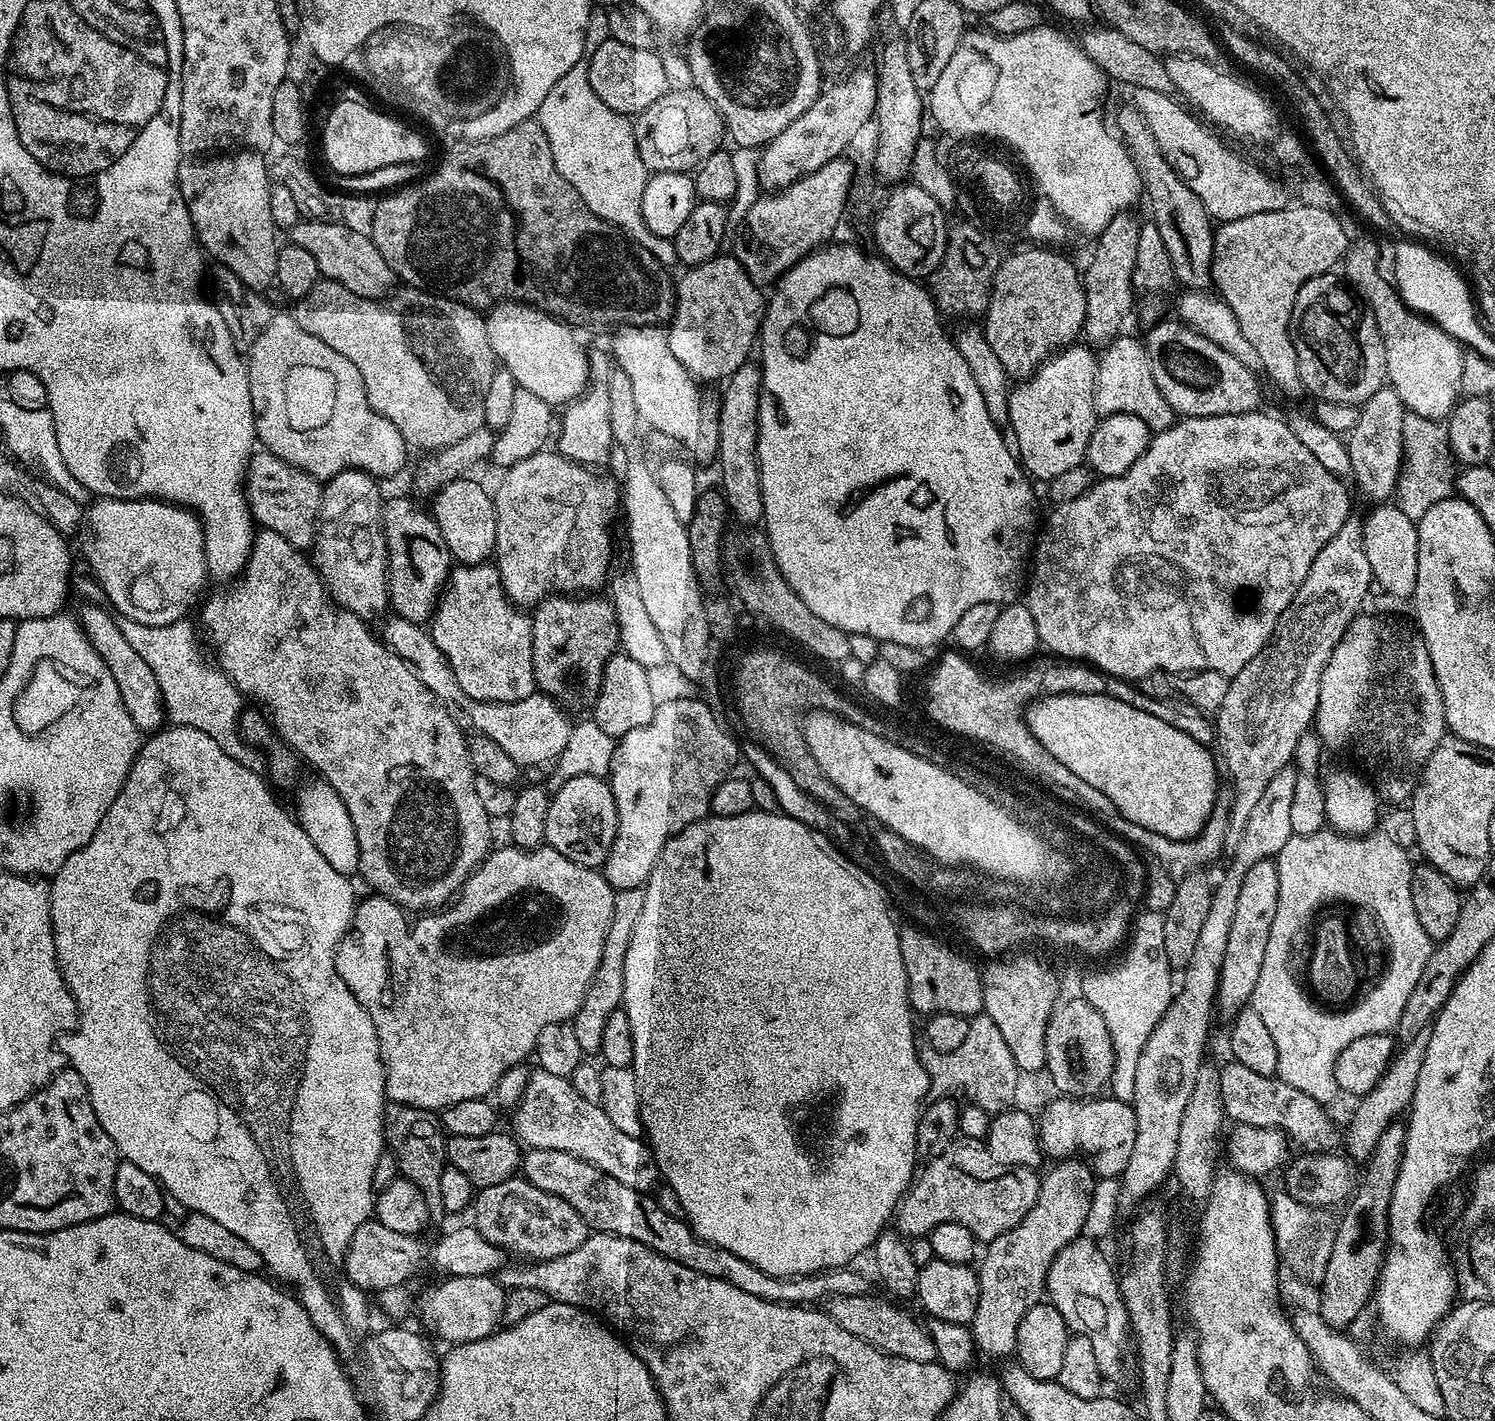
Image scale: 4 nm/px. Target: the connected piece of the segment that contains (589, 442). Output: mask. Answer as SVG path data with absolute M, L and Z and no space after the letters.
M592 352L590 356L591 383L584 392L571 400L569 404L563 405L564 417L558 420L558 435L555 437L555 447L566 458L570 458L579 464L589 466L607 465L610 453L614 445L612 430L610 428L610 390L608 389L608 373L610 371L610 360L607 355L600 352Z

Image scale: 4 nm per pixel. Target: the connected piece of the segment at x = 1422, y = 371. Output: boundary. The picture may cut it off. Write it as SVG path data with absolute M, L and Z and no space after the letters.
M1372 240L1351 245L1342 257L1342 275L1358 293L1376 320L1386 350L1387 383L1402 398L1405 409L1427 420L1443 421L1458 403L1464 382L1464 353L1459 340L1446 334L1427 316L1413 312L1396 291L1396 285L1380 273L1380 248Z

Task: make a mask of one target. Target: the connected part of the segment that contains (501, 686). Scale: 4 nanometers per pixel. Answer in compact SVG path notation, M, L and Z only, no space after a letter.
M495 563L461 564L453 567L436 601L436 611L430 617L430 631L438 650L446 654L458 686L475 700L486 702L518 702L537 691L532 669L532 621L529 613L508 599Z

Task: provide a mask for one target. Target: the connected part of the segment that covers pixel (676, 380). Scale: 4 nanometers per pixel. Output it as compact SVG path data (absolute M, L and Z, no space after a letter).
M623 325L615 332L612 352L615 365L626 374L633 388L634 406L638 414L651 428L660 430L682 442L689 457L695 462L708 464L717 459L718 418L720 397L714 391L704 392L703 388L667 348L665 333L655 325L630 327Z

